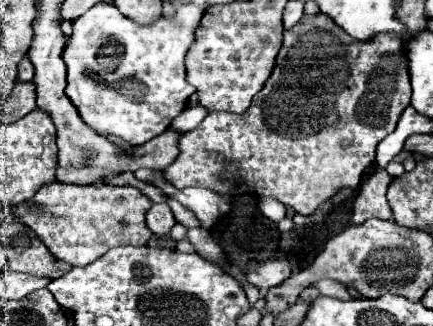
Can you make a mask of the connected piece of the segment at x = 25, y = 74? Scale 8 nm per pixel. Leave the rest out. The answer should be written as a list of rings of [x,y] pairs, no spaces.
[[[24,57],[24,59],[20,61],[20,65],[18,65],[18,79],[20,79],[20,81],[32,81],[32,77],[34,77],[34,67],[32,67],[30,59]]]

